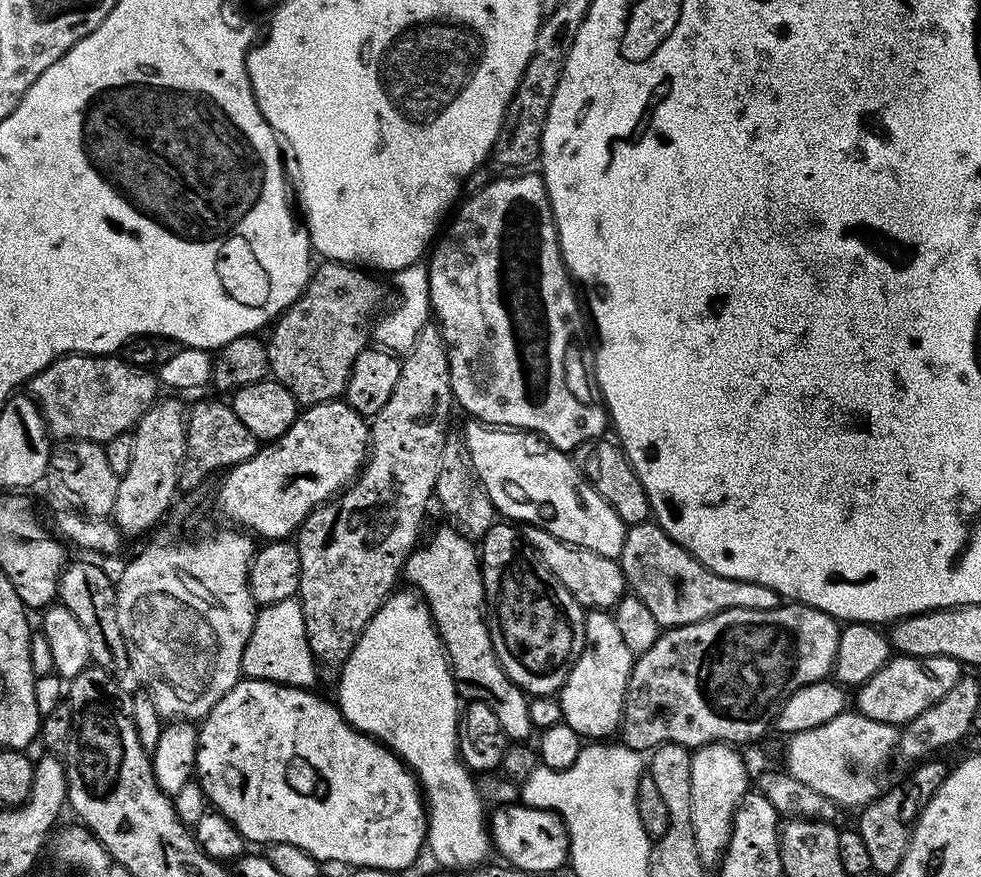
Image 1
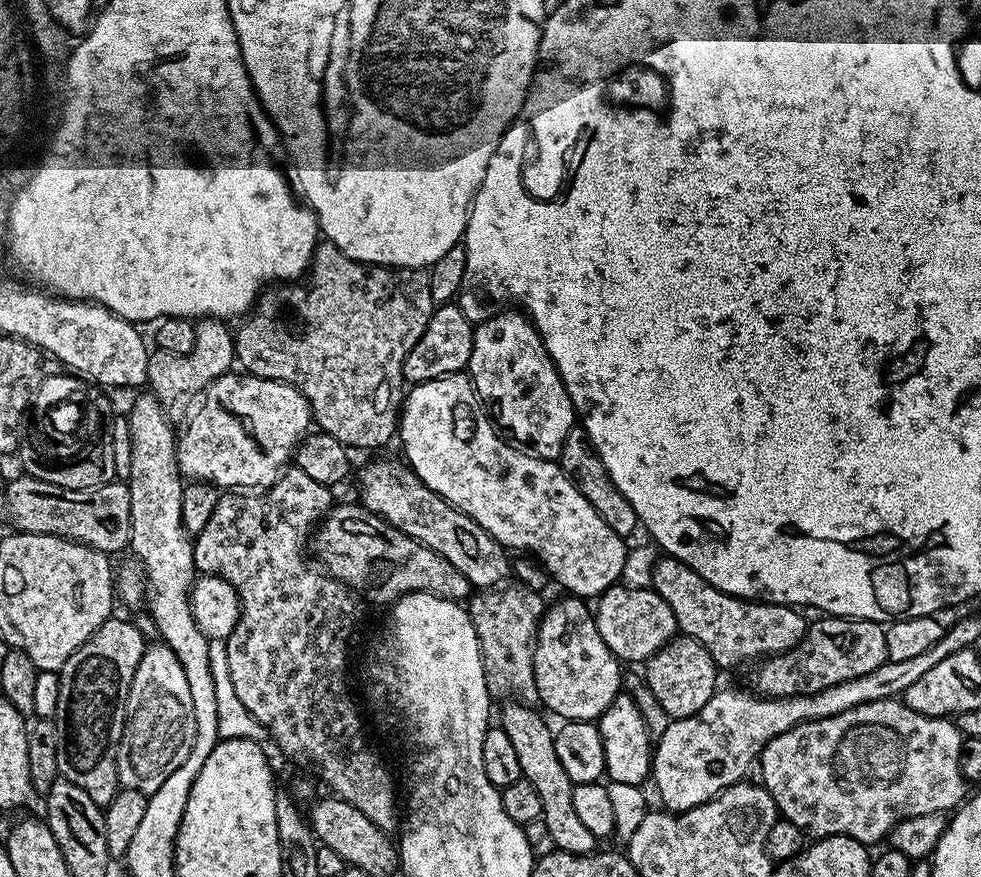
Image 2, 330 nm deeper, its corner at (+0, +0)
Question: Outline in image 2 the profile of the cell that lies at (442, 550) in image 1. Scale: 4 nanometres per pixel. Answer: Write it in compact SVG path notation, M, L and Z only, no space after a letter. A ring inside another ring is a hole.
M508 702L500 712L498 727L506 730L514 751L518 754L518 766L523 779L538 790L538 798L542 798L542 825L548 831L555 847L570 854L591 854L597 851L598 841L586 826L582 826L578 814L574 814L574 794L572 779L562 770L562 762L558 762L558 750L553 729L535 711L535 707L523 702Z

